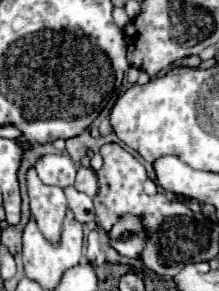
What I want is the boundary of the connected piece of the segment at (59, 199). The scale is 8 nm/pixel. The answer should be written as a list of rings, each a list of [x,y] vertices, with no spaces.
[[[35,167],[27,169],[27,193],[29,193],[29,205],[31,213],[37,219],[37,225],[41,233],[57,243],[61,233],[61,223],[67,209],[67,199],[63,195],[61,187],[49,187],[39,177]]]

